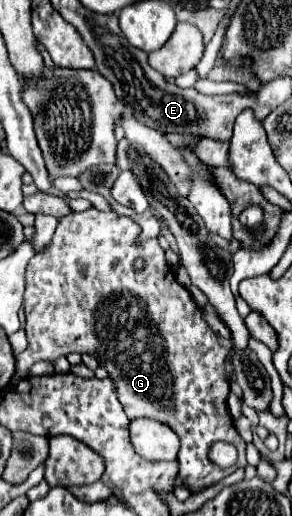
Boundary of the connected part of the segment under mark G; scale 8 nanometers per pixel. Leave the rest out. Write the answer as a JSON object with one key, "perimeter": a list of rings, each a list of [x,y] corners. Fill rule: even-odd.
{"perimeter":[[[88,209],[88,211],[82,211],[82,213],[74,213],[74,215],[68,215],[68,217],[62,217],[58,221],[58,227],[54,231],[54,237],[52,241],[40,251],[36,253],[30,263],[28,263],[28,269],[26,269],[26,293],[24,293],[24,313],[26,313],[26,321],[28,325],[24,327],[28,331],[28,349],[24,353],[20,353],[16,357],[16,369],[30,369],[36,361],[56,361],[60,355],[68,355],[68,353],[90,353],[98,359],[100,365],[104,365],[104,369],[108,371],[110,379],[114,381],[116,389],[118,389],[118,399],[126,411],[126,415],[130,419],[138,419],[138,417],[150,417],[150,419],[156,419],[160,423],[166,423],[170,429],[174,429],[174,433],[178,433],[180,437],[180,453],[178,453],[178,463],[180,463],[180,479],[182,483],[192,491],[192,493],[198,493],[218,481],[222,481],[224,477],[228,477],[230,473],[234,473],[238,467],[246,467],[246,443],[244,439],[238,435],[238,431],[234,429],[234,423],[232,423],[232,417],[230,417],[230,411],[228,411],[228,405],[226,405],[226,397],[230,393],[230,385],[228,385],[228,379],[224,375],[224,357],[228,353],[228,349],[232,347],[230,339],[222,339],[214,333],[214,329],[204,321],[202,317],[202,309],[194,303],[192,295],[188,293],[186,287],[182,287],[172,269],[168,267],[166,259],[164,259],[164,249],[160,247],[158,239],[148,239],[148,241],[138,241],[140,237],[140,227],[130,219],[130,217],[124,217],[124,215],[118,215],[116,211],[98,211],[98,209]],[[136,257],[142,257],[146,261],[146,267],[144,271],[136,273],[132,269],[132,263]],[[216,441],[226,441],[226,443],[232,443],[236,449],[238,449],[238,461],[228,467],[228,469],[220,469],[216,463],[210,461],[210,447],[212,443]]]}

